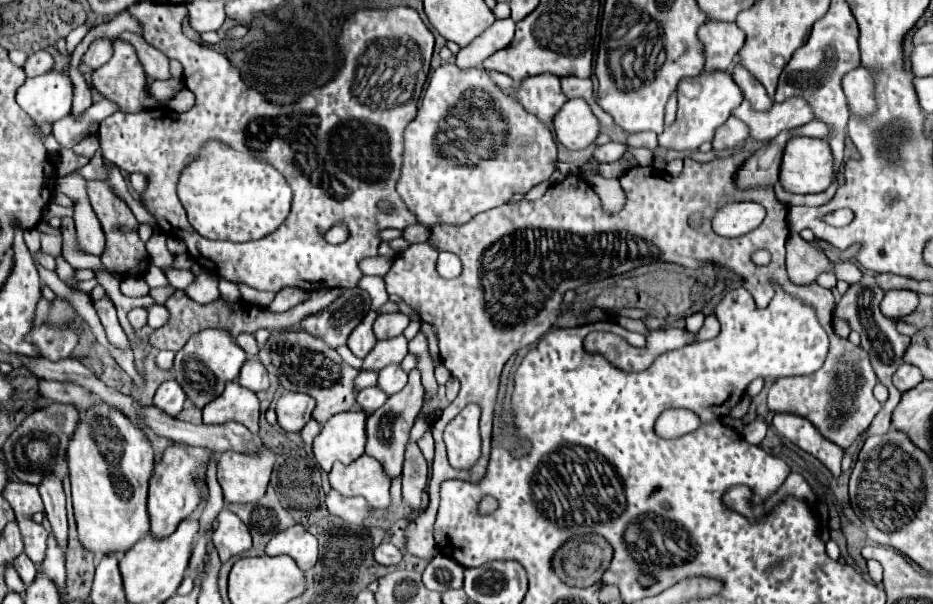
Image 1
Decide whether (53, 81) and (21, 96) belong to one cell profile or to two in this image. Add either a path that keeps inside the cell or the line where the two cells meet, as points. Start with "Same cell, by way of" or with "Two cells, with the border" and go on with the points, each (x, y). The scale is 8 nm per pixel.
Same cell, by way of (37, 89)

